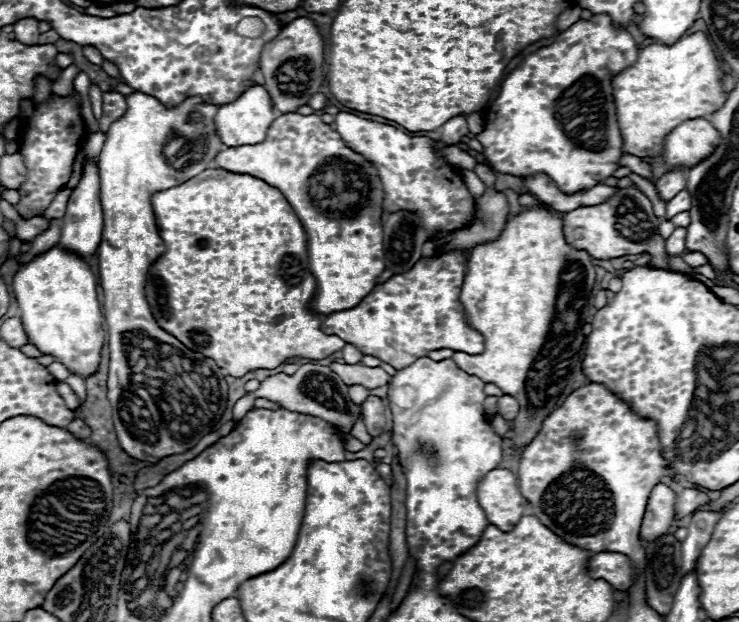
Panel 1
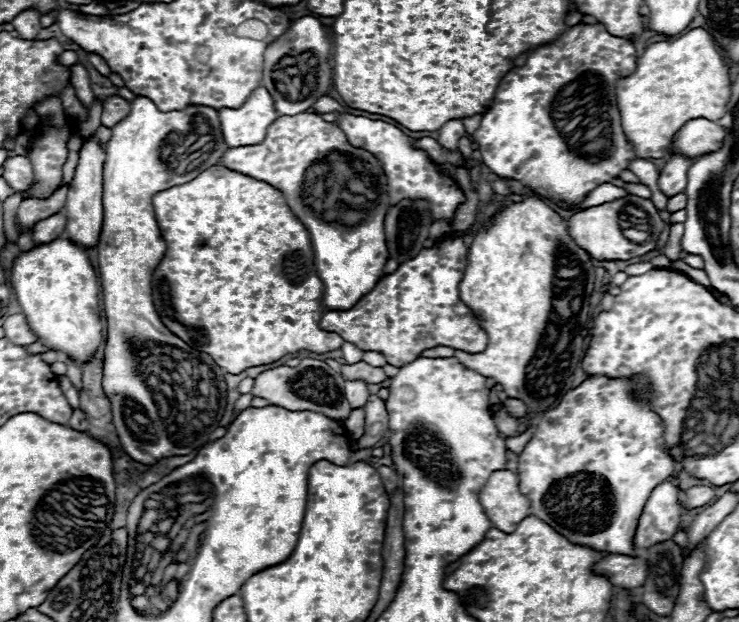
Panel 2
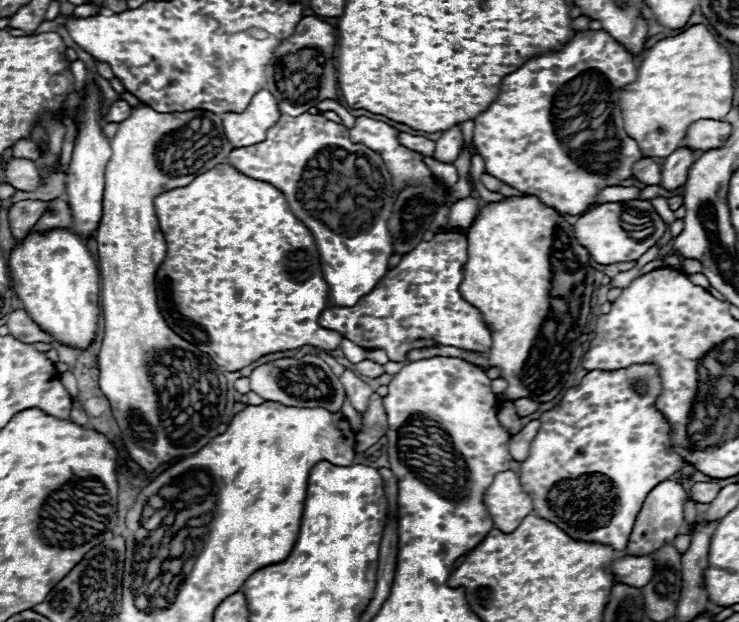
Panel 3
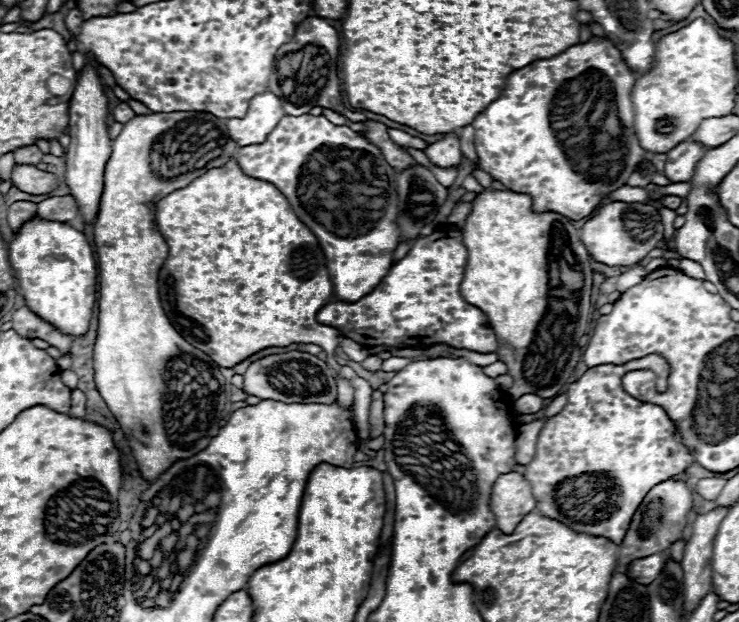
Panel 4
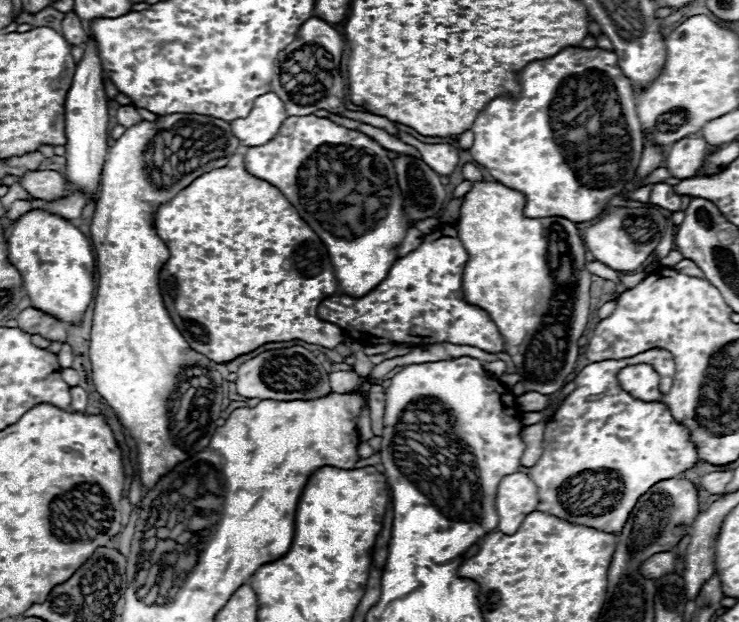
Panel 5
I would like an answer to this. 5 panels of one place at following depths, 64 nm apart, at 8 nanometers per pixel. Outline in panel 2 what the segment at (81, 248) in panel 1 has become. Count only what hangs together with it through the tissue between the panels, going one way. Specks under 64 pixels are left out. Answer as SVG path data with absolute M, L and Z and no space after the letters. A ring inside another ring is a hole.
M94 136L86 138L80 152L78 152L78 164L74 170L74 178L68 184L68 198L66 198L66 230L64 234L74 240L80 246L94 246L100 236L102 228L102 188L104 188L104 160L106 152L96 142Z

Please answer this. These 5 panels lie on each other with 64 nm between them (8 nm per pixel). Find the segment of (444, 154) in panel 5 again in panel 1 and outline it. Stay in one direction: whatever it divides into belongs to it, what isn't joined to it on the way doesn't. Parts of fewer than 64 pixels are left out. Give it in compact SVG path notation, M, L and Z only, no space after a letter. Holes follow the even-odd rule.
M454 116L454 118L450 118L448 122L444 122L444 124L440 126L440 132L442 132L440 142L450 144L450 146L452 146L452 144L458 144L462 136L468 136L468 134L470 134L464 116Z

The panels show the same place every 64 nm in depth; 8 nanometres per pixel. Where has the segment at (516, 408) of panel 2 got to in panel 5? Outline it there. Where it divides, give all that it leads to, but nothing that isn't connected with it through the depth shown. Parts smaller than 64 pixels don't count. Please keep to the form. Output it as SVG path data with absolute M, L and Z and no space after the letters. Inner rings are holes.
M526 392L516 398L516 404L520 412L540 412L550 404L550 396L544 396L538 392Z

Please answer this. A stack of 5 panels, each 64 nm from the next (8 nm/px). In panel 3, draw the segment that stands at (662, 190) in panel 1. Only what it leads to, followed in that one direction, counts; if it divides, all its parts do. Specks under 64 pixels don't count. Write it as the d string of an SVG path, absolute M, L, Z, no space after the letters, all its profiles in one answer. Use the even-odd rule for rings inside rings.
M676 148L670 156L666 156L666 162L662 164L662 182L660 186L672 190L678 186L684 186L688 180L688 172L692 164L702 156L700 150L690 148Z

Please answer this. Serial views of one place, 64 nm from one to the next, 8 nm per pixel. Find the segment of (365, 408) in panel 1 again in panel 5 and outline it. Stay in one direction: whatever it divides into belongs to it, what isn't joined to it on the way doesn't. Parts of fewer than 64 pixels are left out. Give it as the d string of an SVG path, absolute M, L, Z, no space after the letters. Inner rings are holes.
M372 384L368 392L368 406L370 406L370 420L372 420L372 432L376 436L382 434L382 418L384 418L384 400L386 400L386 388L380 384Z

